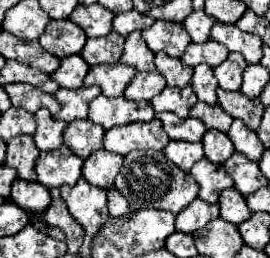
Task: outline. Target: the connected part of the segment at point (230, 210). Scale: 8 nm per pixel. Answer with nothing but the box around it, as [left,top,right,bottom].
[219,188,253,224]

